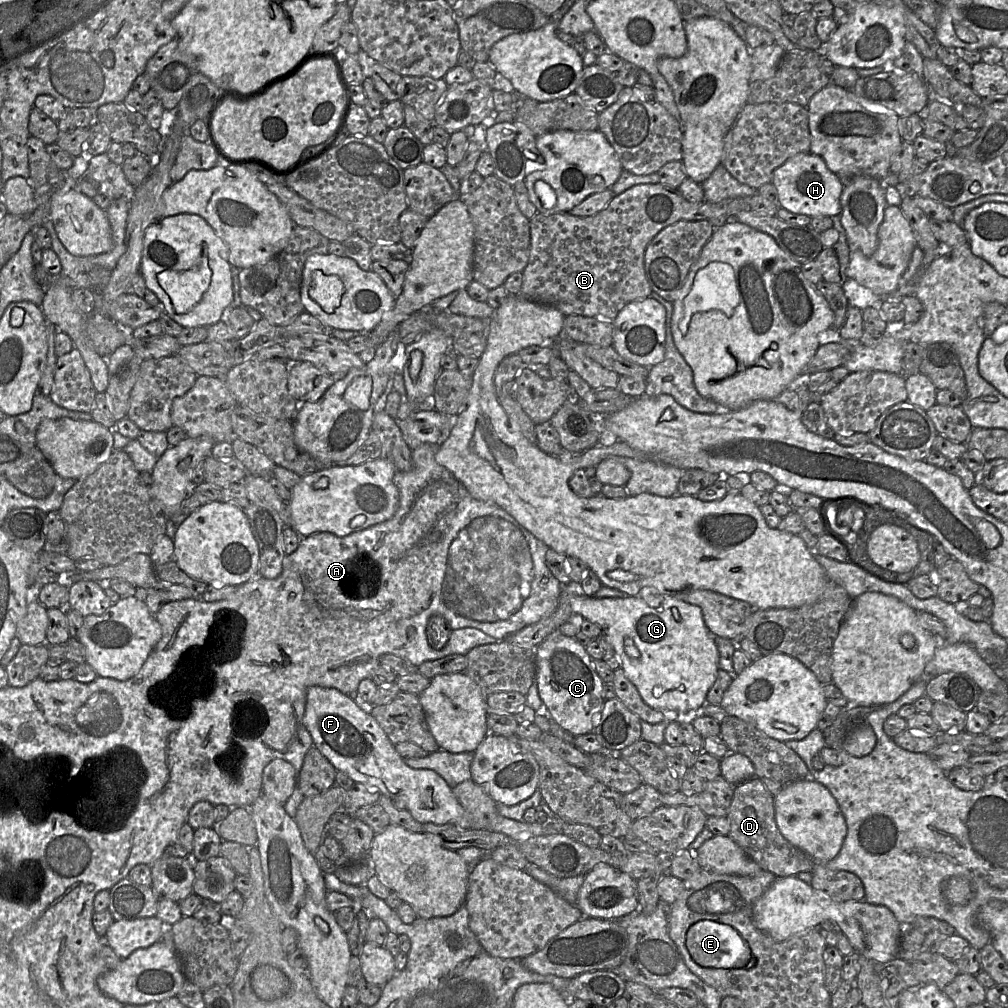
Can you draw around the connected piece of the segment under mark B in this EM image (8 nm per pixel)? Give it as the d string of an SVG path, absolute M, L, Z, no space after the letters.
M656 183L636 185L615 195L602 211L588 217L538 212L529 220L530 254L522 272L523 283L519 296L551 305L565 316L581 315L614 321L625 305L648 298L653 293L645 273L644 254L649 242L662 229L680 220L708 220L720 215L735 219L740 211L750 210L750 199L736 197L719 202L689 202L677 189Z

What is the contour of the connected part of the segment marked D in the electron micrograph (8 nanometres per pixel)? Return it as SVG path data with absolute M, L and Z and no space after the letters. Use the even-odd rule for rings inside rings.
M756 777L735 785L733 799L727 813L728 836L762 870L776 877L795 876L800 872L811 872L815 861L808 854L793 846L780 832L775 821L774 796Z

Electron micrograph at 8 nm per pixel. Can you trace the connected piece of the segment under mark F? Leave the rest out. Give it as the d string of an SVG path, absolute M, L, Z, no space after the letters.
M309 687L303 720L313 745L337 771L346 773L354 782L362 783L390 799L402 798L406 810L422 824L451 823L463 829L472 829L470 815L446 781L433 770L407 766L376 719L363 711L350 695L335 688Z

